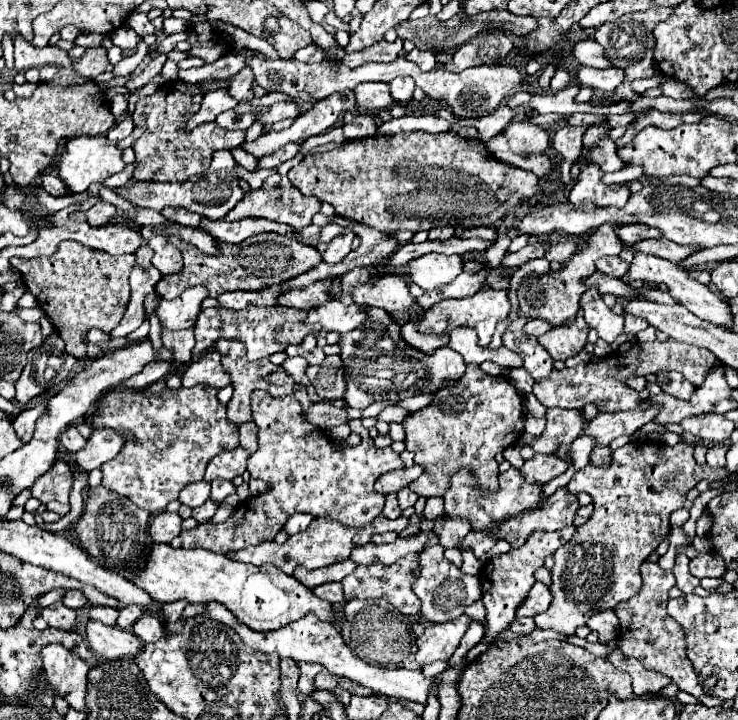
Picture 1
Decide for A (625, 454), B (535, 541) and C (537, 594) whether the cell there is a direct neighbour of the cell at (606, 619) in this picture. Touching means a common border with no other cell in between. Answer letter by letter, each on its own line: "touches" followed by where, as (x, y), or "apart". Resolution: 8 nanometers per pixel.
A: touches (598, 612)
B: apart
C: apart

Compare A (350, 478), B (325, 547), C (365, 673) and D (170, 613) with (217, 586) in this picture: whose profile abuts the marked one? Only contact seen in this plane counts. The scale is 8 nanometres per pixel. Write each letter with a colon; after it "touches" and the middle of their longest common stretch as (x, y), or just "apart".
A: touches (204, 548)
B: touches (258, 565)
C: touches (269, 630)
D: touches (178, 600)

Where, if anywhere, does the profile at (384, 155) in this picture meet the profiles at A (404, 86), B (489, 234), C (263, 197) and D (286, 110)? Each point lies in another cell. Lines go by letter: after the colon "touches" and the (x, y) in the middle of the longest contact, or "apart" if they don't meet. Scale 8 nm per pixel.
A: apart
B: touches (479, 226)
C: touches (299, 190)
D: apart

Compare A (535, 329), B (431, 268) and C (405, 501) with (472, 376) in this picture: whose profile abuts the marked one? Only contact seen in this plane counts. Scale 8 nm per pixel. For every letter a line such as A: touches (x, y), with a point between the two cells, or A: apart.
A: apart
B: apart
C: touches (414, 490)

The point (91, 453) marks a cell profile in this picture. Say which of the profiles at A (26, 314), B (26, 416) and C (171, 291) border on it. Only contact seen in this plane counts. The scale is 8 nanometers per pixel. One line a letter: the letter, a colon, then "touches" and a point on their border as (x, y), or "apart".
A: apart
B: apart
C: apart

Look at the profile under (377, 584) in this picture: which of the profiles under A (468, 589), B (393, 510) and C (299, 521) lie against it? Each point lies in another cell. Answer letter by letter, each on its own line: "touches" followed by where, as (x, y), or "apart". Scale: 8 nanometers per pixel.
A: touches (413, 583)
B: apart
C: apart

